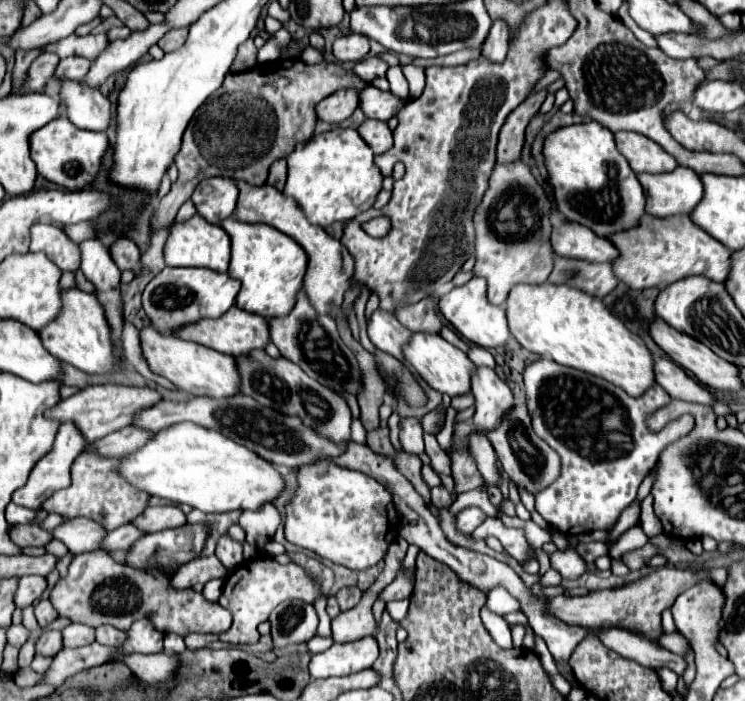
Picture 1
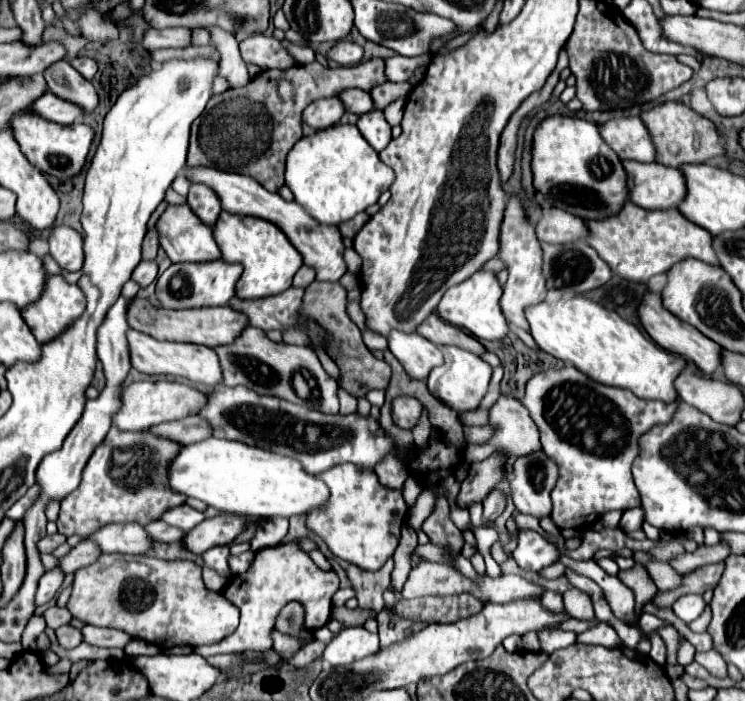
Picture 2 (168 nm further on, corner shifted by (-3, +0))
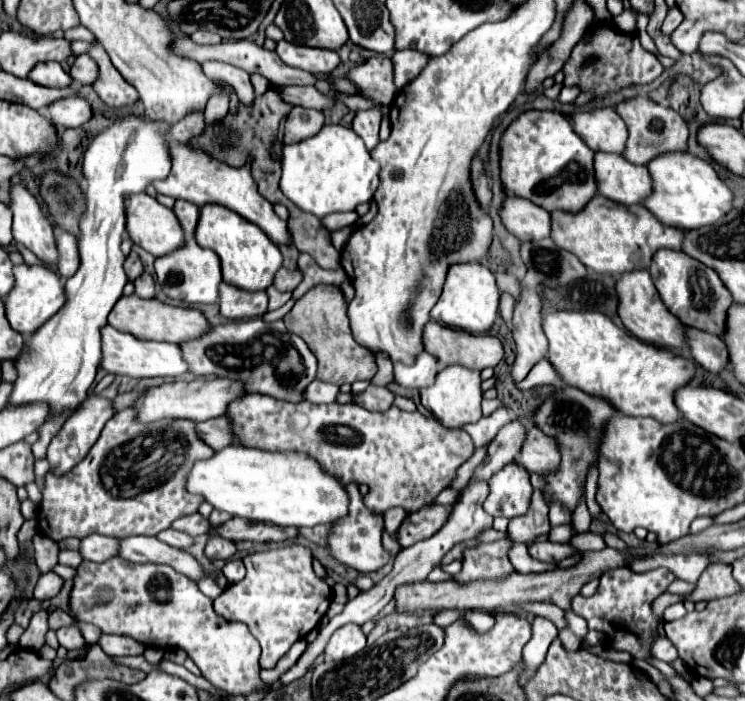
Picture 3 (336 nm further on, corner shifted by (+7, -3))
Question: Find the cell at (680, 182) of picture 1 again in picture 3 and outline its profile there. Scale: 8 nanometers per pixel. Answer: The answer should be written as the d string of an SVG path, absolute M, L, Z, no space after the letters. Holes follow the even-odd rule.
M604 151L594 153L598 193L620 205L642 203L652 193L652 179L646 167L632 165L620 155L608 155Z

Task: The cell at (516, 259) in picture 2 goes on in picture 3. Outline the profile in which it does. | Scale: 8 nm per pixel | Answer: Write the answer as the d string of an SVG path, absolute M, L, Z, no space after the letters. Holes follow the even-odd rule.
M524 287L520 303L514 307L512 317L512 333L516 341L516 357L512 365L512 379L520 383L530 369L544 359L548 351L548 339L542 331L542 317L540 317L540 295L534 289Z

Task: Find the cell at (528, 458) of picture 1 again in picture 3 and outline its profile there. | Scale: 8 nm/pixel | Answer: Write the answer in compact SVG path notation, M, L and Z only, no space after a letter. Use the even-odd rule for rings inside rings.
M534 491L530 511L522 517L510 519L508 537L514 543L524 543L524 545L530 547L540 535L548 535L550 529L552 527L550 527L550 521L548 521L548 503L546 503L546 499L542 497L540 491Z

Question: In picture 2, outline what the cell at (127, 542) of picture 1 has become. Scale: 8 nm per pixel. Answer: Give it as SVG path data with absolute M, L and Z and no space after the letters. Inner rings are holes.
M162 520L150 522L150 524L146 524L144 528L146 528L148 536L150 536L152 540L156 540L156 542L178 542L178 540L184 538L184 534L182 534L178 528L168 526L168 524L164 524Z

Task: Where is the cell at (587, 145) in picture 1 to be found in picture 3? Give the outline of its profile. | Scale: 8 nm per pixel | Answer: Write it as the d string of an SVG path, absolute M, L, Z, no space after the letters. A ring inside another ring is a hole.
M524 111L500 139L500 181L506 195L536 203L546 211L580 211L596 195L592 167L594 151L572 131L570 121L558 111Z

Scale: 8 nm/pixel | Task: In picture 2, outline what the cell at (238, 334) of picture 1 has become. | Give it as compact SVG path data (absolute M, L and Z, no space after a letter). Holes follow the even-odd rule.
M132 300L128 308L128 322L130 328L150 334L158 340L172 340L172 342L192 342L202 344L208 348L232 344L248 326L246 314L234 310L232 306L222 308L194 308L194 310L164 310L150 306L148 300Z

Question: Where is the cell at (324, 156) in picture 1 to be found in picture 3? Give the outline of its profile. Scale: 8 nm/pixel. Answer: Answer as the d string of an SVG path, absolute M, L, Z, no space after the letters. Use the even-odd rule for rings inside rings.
M324 125L322 131L318 131L314 137L284 147L280 189L302 211L312 213L316 217L324 217L324 215L340 213L340 211L354 211L356 205L368 203L374 197L374 191L378 187L378 181L380 181L378 173L380 173L380 165L370 157L370 153L364 147L362 139L350 127Z

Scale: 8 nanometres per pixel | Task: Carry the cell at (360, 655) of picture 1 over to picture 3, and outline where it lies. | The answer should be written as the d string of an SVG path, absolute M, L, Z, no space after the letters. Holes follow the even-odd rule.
M354 623L340 627L328 641L326 645L326 659L332 661L342 661L348 657L354 657L356 653L360 653L366 647L366 635L362 633L362 629Z

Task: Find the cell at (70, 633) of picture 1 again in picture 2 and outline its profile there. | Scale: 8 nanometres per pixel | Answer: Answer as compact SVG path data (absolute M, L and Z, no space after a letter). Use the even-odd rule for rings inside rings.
M84 626L82 628L82 636L84 642L92 644L92 646L104 646L104 648L124 648L126 640L130 640L130 636L126 632L120 630L112 630L112 628L102 628L102 626Z

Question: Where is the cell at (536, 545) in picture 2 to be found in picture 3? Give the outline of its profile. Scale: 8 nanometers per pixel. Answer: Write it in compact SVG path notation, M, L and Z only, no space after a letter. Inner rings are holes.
M534 543L530 545L530 555L540 559L540 561L548 561L548 563L556 563L562 561L566 557L574 557L578 555L578 551L570 545L570 543Z

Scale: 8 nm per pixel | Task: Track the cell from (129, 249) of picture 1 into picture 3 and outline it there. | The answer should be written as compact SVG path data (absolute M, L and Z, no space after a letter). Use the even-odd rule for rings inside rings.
M142 273L136 281L136 295L142 299L154 299L156 297L156 285L154 285L154 277L150 273Z

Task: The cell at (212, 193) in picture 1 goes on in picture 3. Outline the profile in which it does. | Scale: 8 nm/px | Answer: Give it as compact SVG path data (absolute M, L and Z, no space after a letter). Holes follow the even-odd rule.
M176 201L176 205L174 205L174 215L178 217L178 221L180 221L180 227L184 227L184 235L188 235L188 237L192 237L194 235L194 231L196 231L196 225L198 225L198 207L194 205L194 203L188 203L188 201Z

